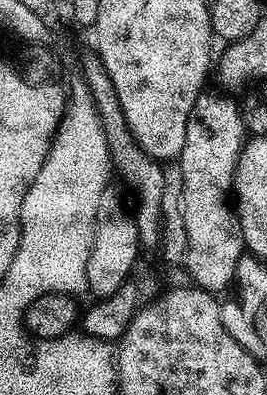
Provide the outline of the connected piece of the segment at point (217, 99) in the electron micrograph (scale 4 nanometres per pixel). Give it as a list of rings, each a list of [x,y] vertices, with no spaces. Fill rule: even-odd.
[[[204,91],[200,93],[197,103],[193,103],[193,111],[189,111],[187,116],[187,130],[185,131],[185,147],[179,152],[177,158],[177,165],[181,169],[181,175],[184,176],[183,187],[183,215],[185,223],[185,231],[188,233],[189,248],[187,250],[187,257],[185,260],[186,268],[191,268],[191,277],[196,286],[201,289],[206,289],[207,292],[216,295],[222,294],[222,289],[232,284],[235,279],[235,272],[237,271],[237,263],[245,255],[245,246],[243,244],[243,232],[239,226],[239,217],[235,214],[233,208],[233,186],[235,183],[235,169],[238,167],[239,157],[243,154],[243,146],[248,140],[249,134],[247,129],[247,123],[245,120],[244,110],[239,110],[239,105],[231,97],[226,97],[223,93],[210,93],[210,91]]]

